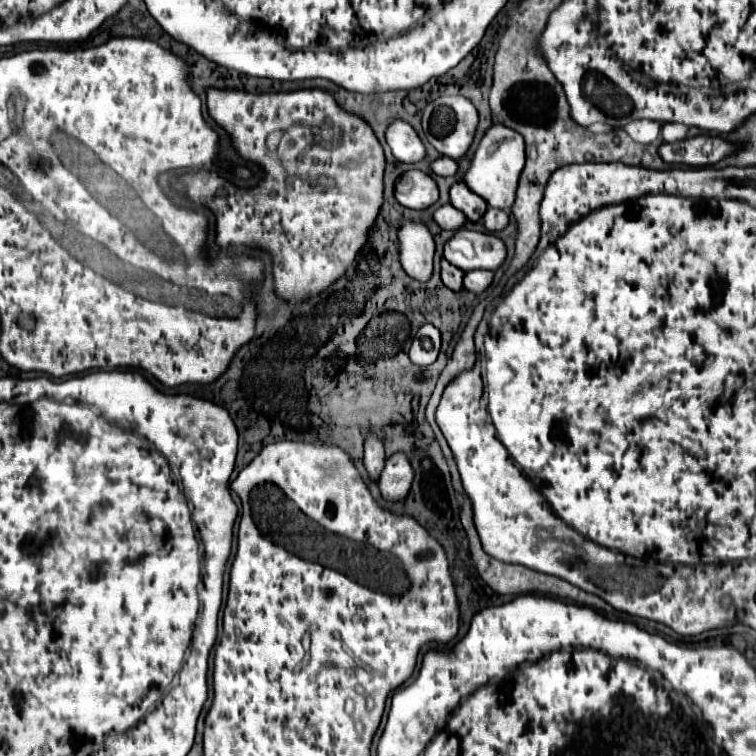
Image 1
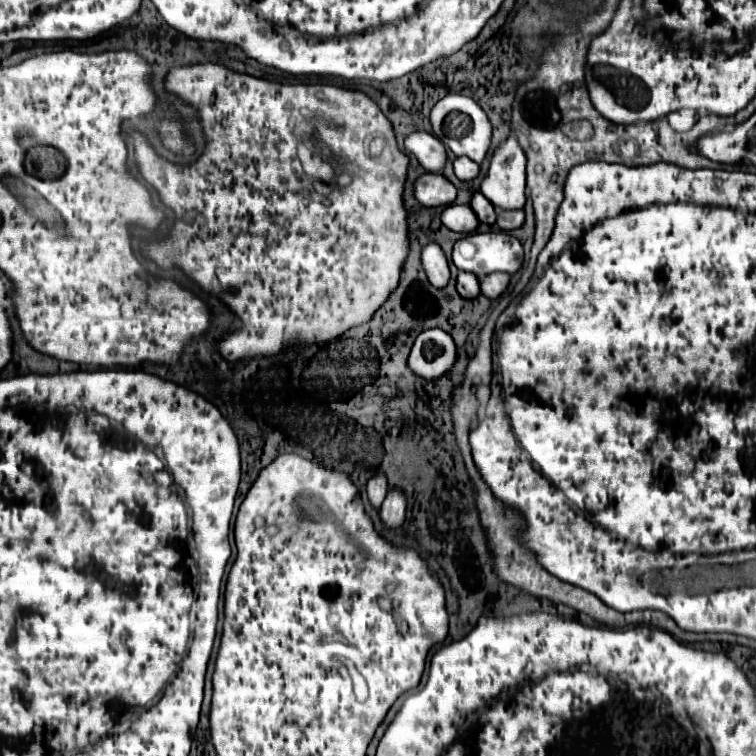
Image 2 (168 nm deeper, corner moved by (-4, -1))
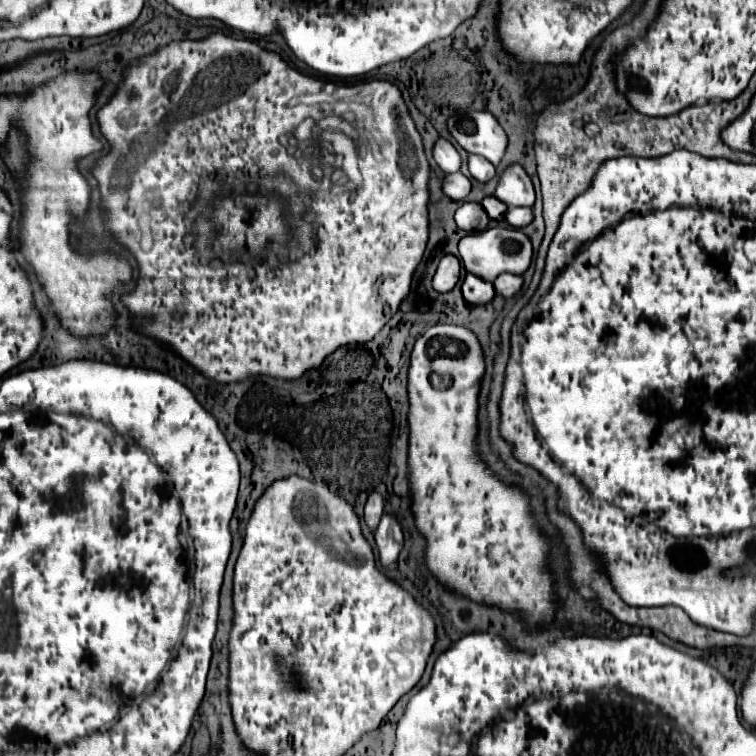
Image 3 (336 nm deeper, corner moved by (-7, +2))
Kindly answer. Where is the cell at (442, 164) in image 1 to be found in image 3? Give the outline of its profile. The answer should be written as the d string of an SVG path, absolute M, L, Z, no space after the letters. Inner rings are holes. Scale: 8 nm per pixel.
M471 154L467 166L469 166L471 176L475 180L479 180L479 182L487 182L487 180L491 180L495 176L495 166L491 162L487 162L485 158L481 158L481 156L473 156Z

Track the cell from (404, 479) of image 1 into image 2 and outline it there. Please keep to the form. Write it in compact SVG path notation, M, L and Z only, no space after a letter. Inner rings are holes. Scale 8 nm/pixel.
M390 491L380 507L380 519L386 527L398 529L404 523L404 511L406 511L406 499L400 491Z

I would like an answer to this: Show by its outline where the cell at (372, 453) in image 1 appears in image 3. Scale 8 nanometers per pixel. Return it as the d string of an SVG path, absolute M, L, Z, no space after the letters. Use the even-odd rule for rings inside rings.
M373 492L367 498L367 504L365 504L365 522L371 530L377 528L377 524L381 520L381 514L383 514L383 498L377 492Z

